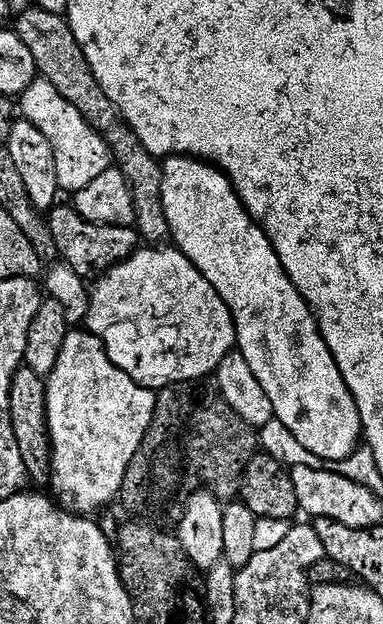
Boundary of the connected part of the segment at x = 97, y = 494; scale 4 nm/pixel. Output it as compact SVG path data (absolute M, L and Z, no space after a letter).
M80 327L73 328L66 335L62 351L58 351L58 363L54 363L54 371L46 378L46 384L48 434L52 440L50 486L60 496L59 504L65 510L76 515L96 515L92 513L119 498L126 471L152 426L157 394L134 383L126 371L114 367L103 343Z

